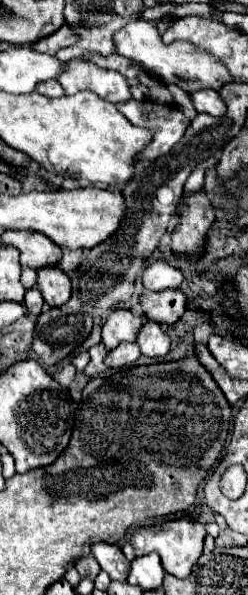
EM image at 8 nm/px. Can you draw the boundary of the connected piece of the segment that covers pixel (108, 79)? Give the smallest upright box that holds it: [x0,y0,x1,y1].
[59,61,131,103]

